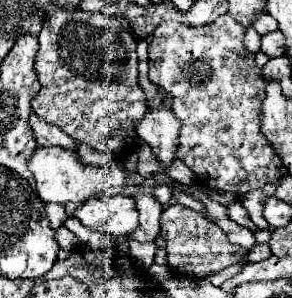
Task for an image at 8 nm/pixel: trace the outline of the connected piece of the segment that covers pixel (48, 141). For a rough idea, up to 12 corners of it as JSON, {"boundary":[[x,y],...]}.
{"boundary":[[29,117],[37,145],[77,151],[75,141],[59,127]]}

